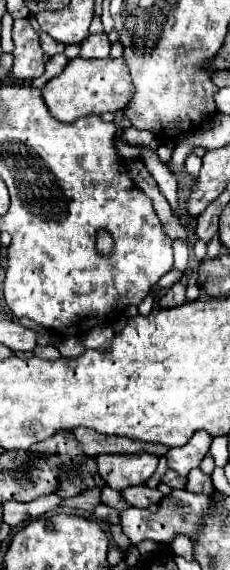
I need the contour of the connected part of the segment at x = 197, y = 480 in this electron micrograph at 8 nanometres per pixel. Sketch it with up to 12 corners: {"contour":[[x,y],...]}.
{"contour":[[195,468],[187,476],[189,492],[211,494],[211,476],[201,468]]}

